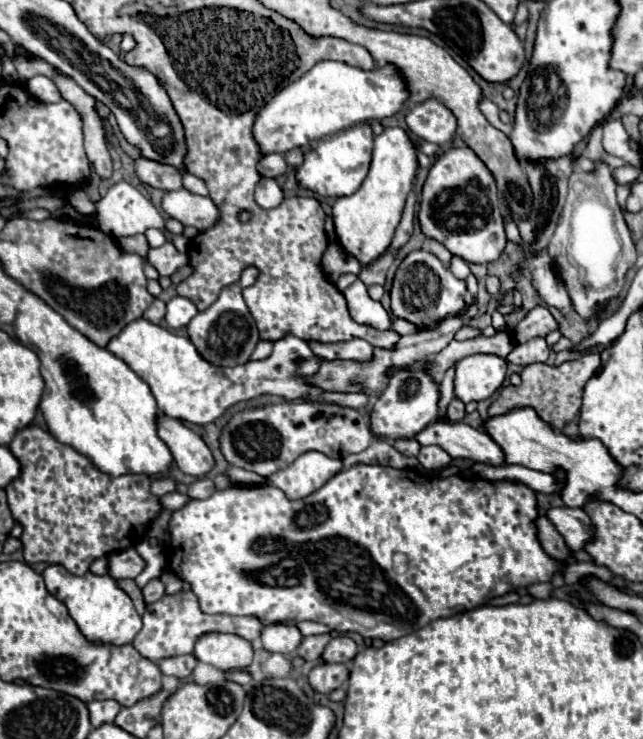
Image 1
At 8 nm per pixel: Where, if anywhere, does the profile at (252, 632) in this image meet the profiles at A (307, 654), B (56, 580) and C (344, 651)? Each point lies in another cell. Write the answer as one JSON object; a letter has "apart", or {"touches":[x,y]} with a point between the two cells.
{"A":"apart","B":{"touches":[139,629]},"C":"apart"}

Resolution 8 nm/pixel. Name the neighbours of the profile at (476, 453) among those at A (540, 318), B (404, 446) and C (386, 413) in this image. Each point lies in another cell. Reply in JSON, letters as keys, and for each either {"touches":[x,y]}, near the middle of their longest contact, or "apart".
{"A":"apart","B":{"touches":[417,441]},"C":{"touches":[425,427]}}

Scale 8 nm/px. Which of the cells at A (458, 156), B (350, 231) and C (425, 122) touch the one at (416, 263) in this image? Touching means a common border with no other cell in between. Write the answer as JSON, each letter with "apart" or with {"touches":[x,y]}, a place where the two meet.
{"A":{"touches":[436,256]},"B":"apart","C":"apart"}

